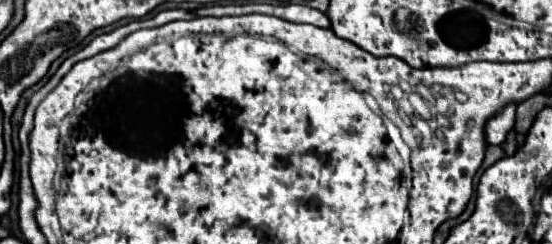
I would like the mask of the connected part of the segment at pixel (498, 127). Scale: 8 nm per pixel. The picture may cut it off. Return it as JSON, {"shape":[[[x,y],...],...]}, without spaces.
{"shape":[[[510,103],[486,121],[486,127],[484,127],[486,143],[502,145],[506,141],[508,133],[514,129],[514,121],[516,121],[516,103]]]}

